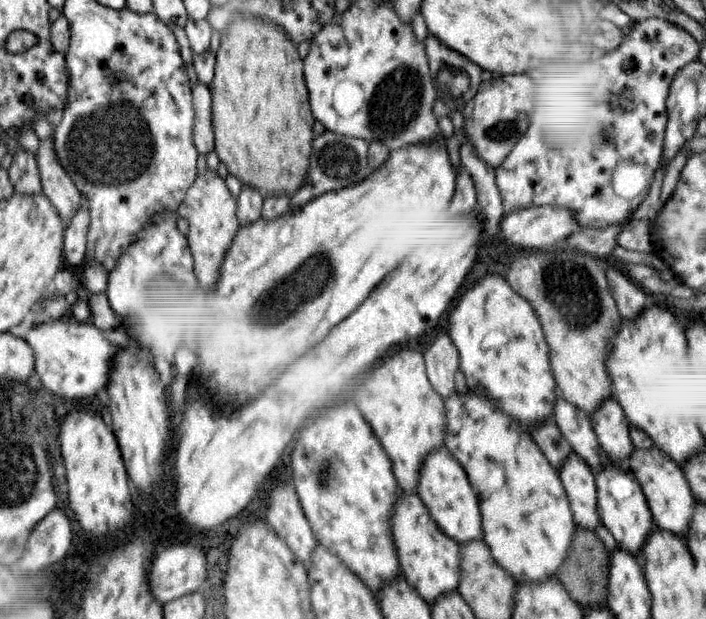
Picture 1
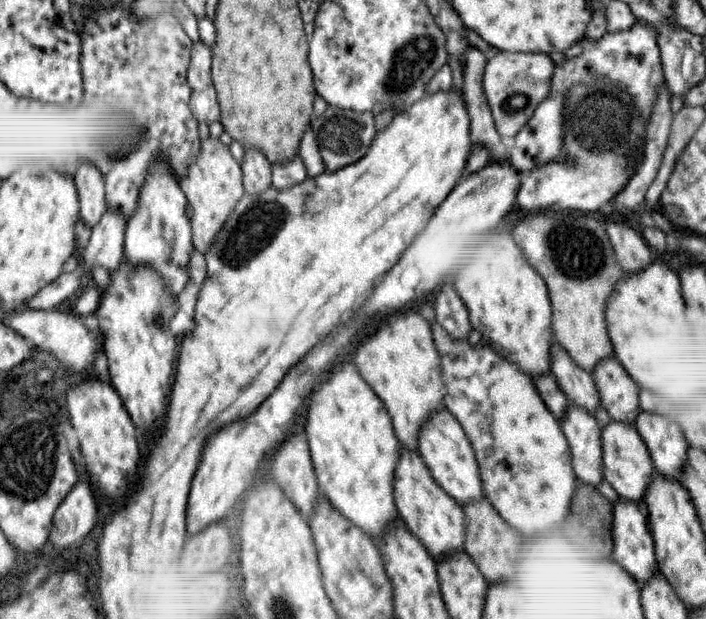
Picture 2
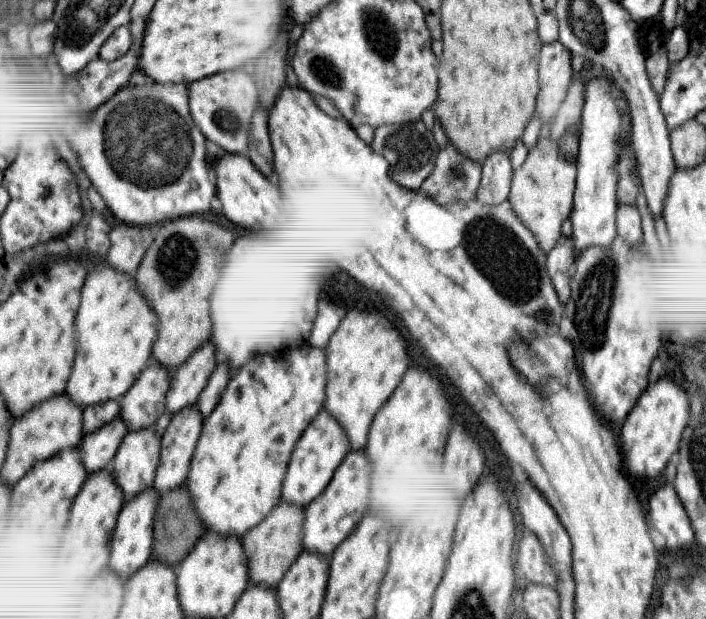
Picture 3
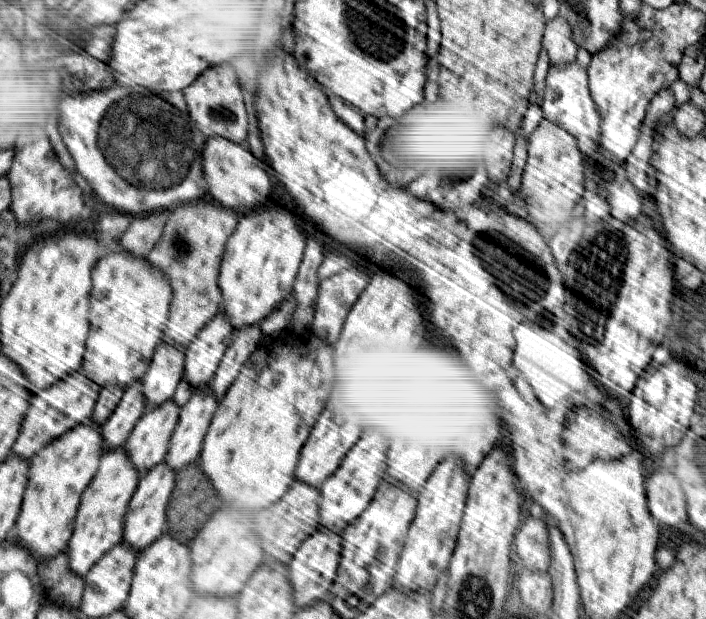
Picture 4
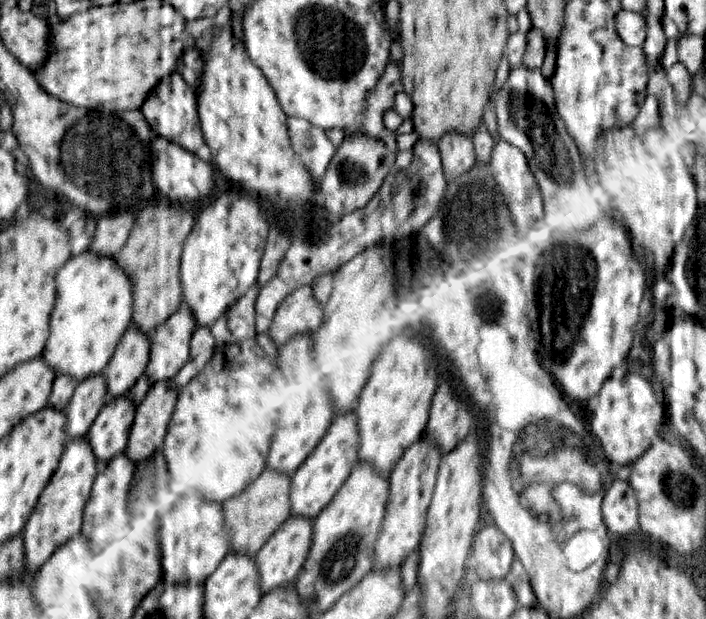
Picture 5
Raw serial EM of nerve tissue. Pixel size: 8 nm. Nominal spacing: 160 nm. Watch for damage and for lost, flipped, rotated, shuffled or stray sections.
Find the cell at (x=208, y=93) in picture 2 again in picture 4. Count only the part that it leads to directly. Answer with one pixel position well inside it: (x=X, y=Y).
(x=557, y=45)

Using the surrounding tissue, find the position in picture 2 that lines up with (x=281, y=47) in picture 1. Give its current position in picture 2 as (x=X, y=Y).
(x=284, y=32)

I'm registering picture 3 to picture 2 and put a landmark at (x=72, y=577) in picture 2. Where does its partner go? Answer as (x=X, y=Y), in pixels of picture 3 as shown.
(x=679, y=598)

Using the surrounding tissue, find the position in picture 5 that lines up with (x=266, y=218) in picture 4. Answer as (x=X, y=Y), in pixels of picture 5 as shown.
(x=221, y=238)

